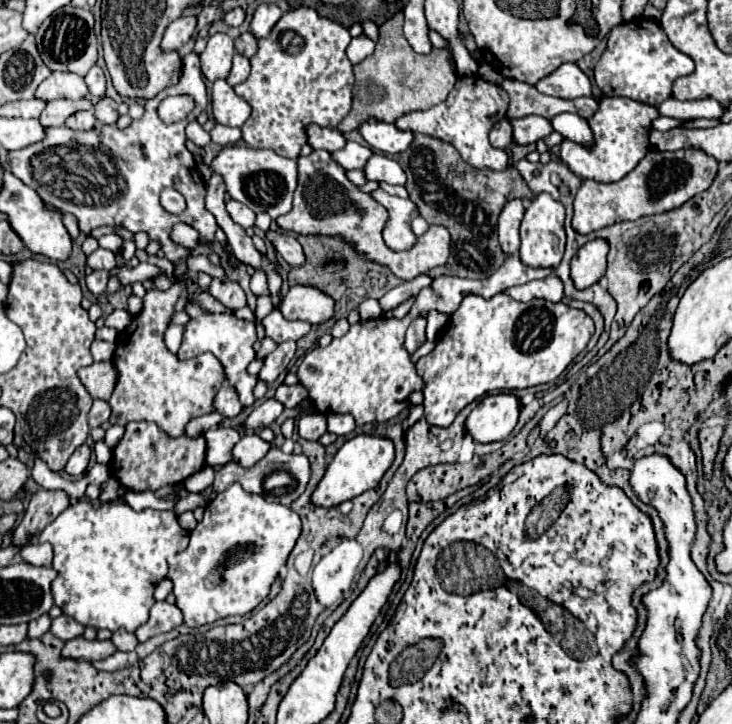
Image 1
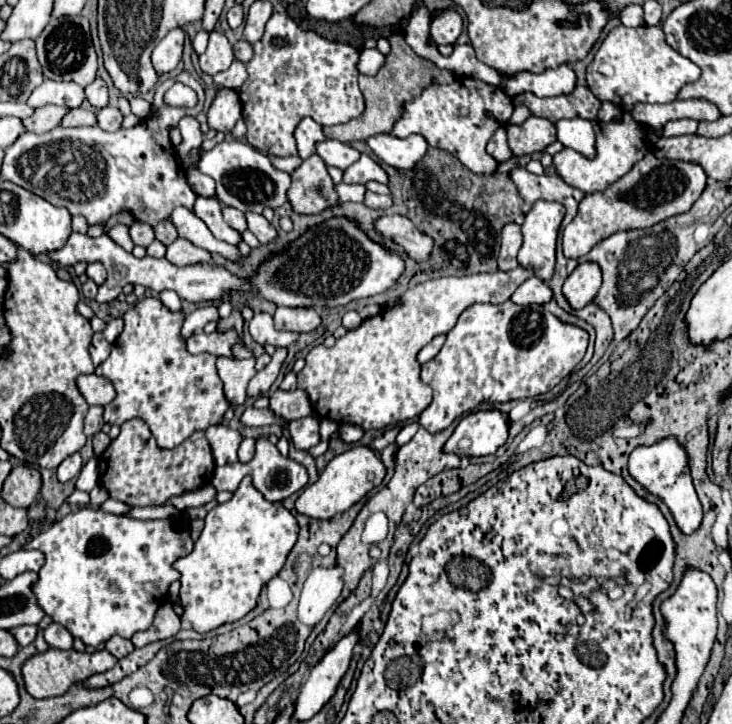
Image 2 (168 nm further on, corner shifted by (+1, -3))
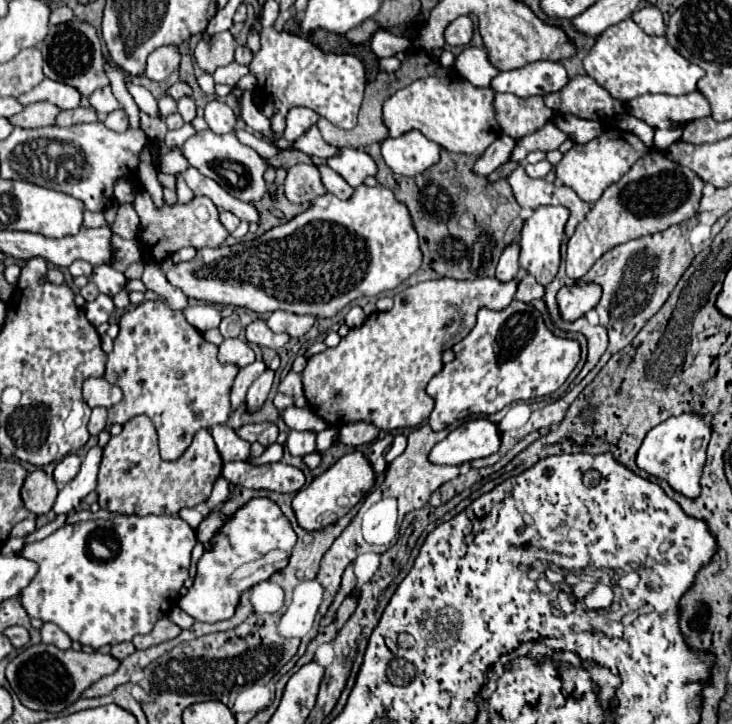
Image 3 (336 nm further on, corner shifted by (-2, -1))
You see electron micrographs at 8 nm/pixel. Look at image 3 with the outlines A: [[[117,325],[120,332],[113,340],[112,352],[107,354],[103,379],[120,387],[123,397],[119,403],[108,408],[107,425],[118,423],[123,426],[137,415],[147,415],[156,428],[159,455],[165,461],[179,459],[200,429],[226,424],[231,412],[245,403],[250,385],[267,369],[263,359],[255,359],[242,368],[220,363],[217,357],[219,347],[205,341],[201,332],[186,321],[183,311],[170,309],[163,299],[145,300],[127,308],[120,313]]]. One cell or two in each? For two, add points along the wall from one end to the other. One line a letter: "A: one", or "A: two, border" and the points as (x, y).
A: two, border (239, 368), (230, 388), (229, 398), (232, 410)

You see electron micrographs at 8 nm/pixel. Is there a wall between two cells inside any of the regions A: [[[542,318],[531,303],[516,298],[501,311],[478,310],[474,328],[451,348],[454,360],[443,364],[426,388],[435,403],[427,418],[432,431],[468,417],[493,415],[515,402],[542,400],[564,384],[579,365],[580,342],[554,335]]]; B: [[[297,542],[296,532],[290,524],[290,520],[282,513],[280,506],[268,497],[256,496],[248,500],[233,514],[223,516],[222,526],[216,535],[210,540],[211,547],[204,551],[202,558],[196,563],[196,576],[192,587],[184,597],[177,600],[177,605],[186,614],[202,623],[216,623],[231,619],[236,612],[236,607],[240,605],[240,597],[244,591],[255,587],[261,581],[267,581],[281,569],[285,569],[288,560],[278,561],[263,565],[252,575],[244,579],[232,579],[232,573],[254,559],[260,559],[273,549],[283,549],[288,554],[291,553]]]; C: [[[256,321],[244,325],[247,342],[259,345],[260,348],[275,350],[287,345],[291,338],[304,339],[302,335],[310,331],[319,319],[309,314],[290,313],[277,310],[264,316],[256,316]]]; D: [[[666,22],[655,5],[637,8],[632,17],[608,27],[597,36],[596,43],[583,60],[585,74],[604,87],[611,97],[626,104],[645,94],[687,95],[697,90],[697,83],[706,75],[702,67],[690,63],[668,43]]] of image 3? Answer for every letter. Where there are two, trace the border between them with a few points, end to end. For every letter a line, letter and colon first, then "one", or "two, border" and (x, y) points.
A: one
B: one
C: two, border (266, 317), (267, 324), (275, 332), (284, 332), (291, 337)
D: two, border (632, 17), (649, 34), (664, 36)

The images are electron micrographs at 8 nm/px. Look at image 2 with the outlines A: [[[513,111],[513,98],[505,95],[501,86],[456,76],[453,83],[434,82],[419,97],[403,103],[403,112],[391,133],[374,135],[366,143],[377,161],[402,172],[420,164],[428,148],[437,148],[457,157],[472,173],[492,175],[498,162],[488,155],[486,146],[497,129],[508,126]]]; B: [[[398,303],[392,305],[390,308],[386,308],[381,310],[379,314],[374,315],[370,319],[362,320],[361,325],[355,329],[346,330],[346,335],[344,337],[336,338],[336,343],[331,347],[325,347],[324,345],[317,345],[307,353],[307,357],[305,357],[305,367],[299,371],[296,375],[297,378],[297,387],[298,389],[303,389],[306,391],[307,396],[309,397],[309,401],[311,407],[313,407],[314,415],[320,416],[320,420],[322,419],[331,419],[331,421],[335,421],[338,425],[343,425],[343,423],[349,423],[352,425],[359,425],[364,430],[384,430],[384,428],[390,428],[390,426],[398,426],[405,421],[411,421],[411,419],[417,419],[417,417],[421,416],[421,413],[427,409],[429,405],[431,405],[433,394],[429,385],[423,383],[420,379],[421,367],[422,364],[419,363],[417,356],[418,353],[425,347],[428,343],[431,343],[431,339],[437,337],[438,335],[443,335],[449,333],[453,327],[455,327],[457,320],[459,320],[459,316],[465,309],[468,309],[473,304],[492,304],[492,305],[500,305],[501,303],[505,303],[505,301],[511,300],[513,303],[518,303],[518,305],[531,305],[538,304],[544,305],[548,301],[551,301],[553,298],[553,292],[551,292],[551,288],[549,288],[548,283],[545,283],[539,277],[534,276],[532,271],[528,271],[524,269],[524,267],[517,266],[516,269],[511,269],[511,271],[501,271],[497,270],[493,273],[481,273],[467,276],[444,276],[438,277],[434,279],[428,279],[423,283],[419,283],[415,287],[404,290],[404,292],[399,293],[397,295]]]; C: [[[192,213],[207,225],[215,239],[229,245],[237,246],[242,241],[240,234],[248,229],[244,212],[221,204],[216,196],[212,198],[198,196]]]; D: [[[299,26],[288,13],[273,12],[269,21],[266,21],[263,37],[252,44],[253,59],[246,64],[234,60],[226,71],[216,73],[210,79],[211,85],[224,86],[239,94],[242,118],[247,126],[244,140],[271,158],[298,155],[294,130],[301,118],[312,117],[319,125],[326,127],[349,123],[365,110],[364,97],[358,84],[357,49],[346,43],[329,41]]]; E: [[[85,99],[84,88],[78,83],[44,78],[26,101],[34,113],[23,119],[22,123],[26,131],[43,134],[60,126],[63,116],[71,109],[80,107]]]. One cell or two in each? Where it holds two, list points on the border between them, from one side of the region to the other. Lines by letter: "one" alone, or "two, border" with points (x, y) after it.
A: two, border (389, 134), (399, 137), (414, 133), (420, 134), (426, 140), (429, 147)
B: two, border (533, 276), (529, 276), (512, 293), (510, 299)
C: two, border (221, 204), (220, 213), (223, 220), (240, 233)
D: two, border (246, 64), (247, 75), (237, 91)
E: two, border (34, 110), (38, 106), (50, 103), (64, 105), (69, 110)

